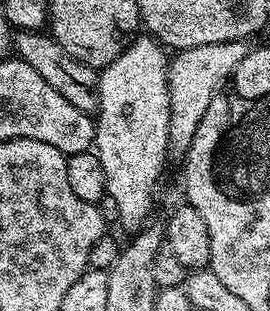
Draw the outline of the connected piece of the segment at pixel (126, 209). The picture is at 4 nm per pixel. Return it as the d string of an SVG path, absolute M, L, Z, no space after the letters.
M143 36L129 41L114 63L99 70L100 85L95 86L94 151L102 159L106 194L118 203L119 224L124 224L128 231L143 226L151 218L148 216L152 213L152 196L164 173L164 160L170 157L170 57L155 37Z

